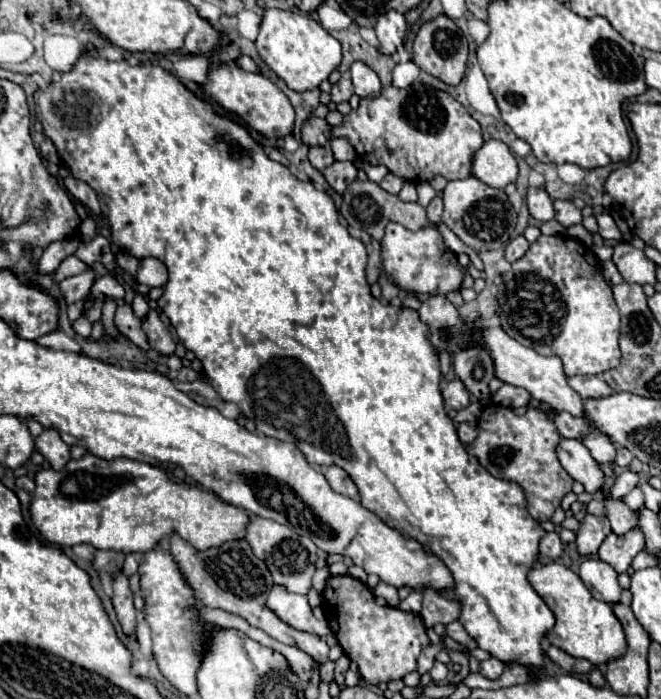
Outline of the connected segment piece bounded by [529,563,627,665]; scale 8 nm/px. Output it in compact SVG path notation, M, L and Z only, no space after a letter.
M547 563L547 565L537 565L535 569L531 569L529 581L533 589L541 595L541 599L549 605L549 609L553 611L557 619L555 627L547 633L549 643L553 643L555 647L561 647L565 653L573 657L587 659L593 665L609 663L625 655L627 639L625 639L619 619L613 615L611 605L593 599L593 595L581 583L577 573L573 573L561 563Z

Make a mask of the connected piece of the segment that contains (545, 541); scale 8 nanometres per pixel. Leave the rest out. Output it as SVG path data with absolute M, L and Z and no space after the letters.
M547 533L543 539L541 539L541 545L539 545L539 553L545 557L545 559L559 559L563 555L563 543L559 539L557 533Z

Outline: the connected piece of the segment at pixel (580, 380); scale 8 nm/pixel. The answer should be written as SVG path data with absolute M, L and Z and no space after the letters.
M597 375L593 377L569 377L569 385L583 397L583 399L597 399L597 397L609 397L613 389Z

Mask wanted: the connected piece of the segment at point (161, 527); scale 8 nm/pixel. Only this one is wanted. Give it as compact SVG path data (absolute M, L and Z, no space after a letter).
M87 453L79 461L71 459L61 471L53 469L39 471L35 483L37 489L33 493L31 519L35 527L43 533L43 537L59 547L89 543L95 549L113 549L121 553L147 553L155 549L161 541L177 533L193 549L207 551L211 547L221 547L227 541L245 539L247 523L251 521L251 515L245 509L225 503L213 491L195 487L191 483L175 483L161 467L149 463L137 463L131 459L107 461Z

